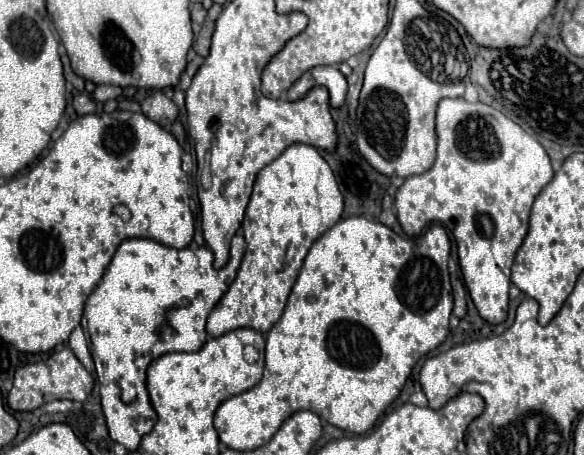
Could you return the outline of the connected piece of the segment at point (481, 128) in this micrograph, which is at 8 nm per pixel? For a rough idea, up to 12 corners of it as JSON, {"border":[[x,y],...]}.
{"border":[[444,98],[434,166],[400,226],[442,222],[480,316],[508,316],[510,268],[544,146],[500,110]]}

